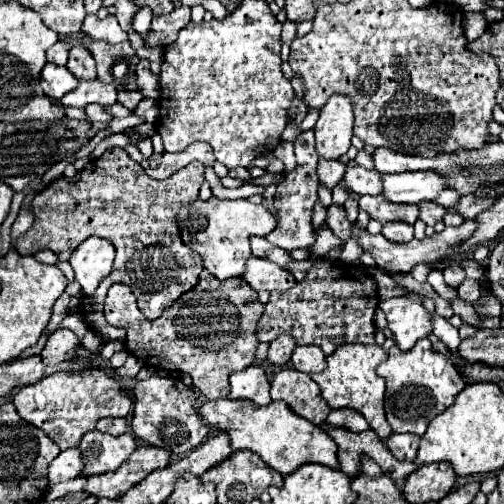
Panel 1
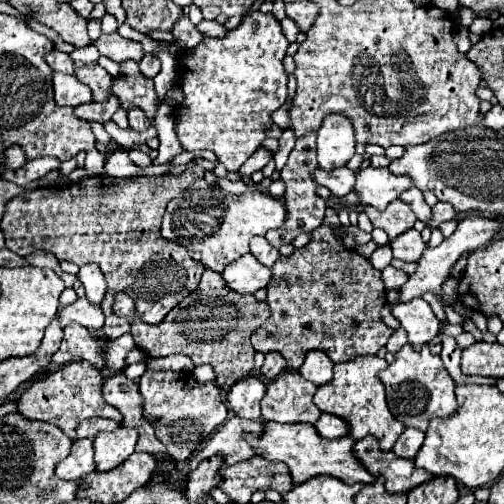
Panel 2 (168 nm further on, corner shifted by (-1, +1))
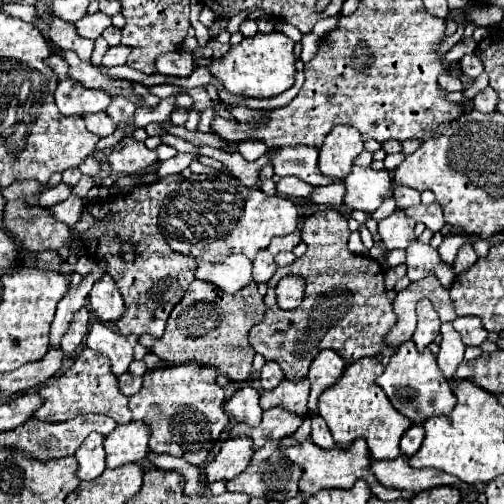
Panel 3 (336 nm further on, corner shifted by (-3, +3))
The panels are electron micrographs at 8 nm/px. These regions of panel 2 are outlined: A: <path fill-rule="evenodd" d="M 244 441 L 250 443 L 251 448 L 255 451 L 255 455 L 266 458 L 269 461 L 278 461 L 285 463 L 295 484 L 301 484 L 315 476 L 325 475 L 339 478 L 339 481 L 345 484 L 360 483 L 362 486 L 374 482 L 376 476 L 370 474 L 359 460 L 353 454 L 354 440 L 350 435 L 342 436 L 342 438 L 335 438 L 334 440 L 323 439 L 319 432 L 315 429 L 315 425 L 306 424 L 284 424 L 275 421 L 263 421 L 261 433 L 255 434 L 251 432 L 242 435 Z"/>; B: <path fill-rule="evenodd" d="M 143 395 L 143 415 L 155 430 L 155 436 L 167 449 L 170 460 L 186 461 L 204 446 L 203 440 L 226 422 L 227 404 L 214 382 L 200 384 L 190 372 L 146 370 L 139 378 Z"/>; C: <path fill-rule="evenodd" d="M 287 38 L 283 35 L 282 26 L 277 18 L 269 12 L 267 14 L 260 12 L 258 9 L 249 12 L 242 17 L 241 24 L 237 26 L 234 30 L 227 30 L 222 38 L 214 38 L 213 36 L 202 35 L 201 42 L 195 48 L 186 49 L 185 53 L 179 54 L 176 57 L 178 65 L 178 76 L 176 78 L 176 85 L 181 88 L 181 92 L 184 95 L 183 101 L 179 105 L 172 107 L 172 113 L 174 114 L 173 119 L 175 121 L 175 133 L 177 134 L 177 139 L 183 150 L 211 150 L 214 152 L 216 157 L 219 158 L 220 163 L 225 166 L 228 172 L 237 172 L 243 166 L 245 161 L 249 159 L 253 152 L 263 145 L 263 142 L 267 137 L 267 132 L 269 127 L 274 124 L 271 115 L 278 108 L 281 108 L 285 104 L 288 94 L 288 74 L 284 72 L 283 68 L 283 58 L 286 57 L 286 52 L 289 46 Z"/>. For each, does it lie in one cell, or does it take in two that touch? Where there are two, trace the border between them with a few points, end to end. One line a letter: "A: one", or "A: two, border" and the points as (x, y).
A: one
B: one
C: one

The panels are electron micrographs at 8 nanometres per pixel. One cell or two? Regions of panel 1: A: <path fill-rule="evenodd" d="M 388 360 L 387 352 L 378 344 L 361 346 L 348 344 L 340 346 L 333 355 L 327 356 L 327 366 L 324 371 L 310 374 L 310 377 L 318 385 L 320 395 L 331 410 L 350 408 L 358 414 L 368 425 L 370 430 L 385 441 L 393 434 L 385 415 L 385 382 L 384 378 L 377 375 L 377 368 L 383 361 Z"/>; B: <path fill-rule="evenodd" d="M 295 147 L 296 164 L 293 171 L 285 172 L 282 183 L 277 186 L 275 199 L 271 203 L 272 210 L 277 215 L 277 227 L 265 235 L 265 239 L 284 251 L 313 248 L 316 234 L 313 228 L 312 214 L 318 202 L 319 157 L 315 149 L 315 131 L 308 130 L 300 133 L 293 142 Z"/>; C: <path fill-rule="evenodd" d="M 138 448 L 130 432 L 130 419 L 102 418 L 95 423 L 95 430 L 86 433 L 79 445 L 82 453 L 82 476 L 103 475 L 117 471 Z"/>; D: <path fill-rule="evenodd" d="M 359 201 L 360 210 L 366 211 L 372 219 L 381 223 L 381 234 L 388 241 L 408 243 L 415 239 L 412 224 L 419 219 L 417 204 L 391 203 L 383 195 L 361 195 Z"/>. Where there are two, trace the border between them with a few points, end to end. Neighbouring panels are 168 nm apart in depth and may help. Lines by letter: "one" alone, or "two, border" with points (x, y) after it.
A: one
B: one
C: two, border (95, 430), (115, 435), (129, 431)
D: two, border (411, 224), (390, 221), (382, 225)

